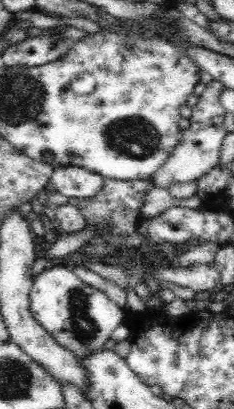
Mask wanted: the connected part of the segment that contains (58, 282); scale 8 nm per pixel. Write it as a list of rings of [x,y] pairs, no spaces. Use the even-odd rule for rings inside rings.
[[[51,264],[41,274],[34,276],[30,291],[30,310],[35,320],[45,328],[48,334],[75,358],[90,355],[111,339],[113,331],[122,324],[124,309],[93,288],[84,284],[74,274],[74,270],[63,265]]]

